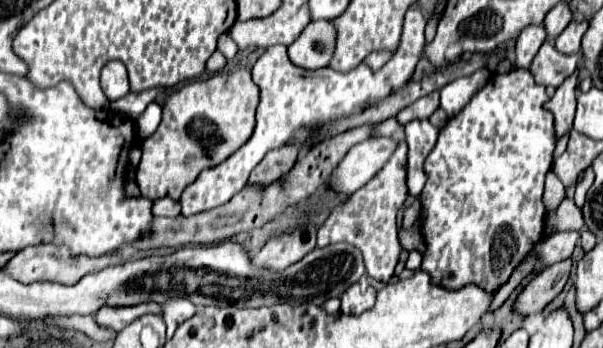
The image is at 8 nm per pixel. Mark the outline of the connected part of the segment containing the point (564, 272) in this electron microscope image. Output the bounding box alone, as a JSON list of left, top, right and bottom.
[516,259,572,315]

